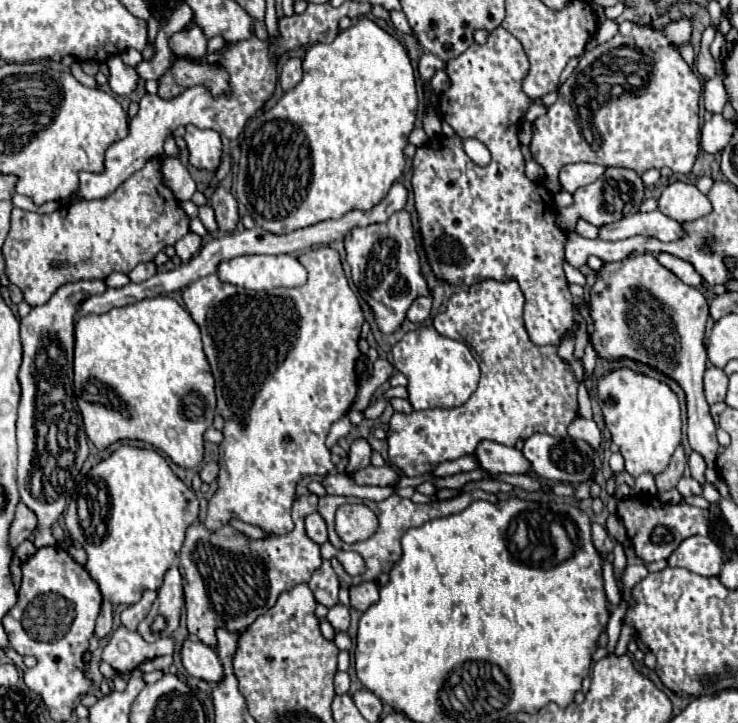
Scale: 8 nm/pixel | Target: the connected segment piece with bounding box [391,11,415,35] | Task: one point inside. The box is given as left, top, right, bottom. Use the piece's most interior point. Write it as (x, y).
(399, 20)

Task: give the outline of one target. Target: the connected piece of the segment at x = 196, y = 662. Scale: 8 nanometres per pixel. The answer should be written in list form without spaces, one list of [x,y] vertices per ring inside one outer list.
[[[185,639],[181,647],[181,661],[189,675],[207,683],[215,683],[223,677],[223,667],[215,649],[201,641]]]

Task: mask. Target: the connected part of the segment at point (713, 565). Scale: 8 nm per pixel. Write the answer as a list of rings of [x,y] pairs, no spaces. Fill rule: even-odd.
[[[693,535],[685,539],[667,559],[671,567],[683,567],[697,575],[719,575],[721,571],[721,549],[711,543],[709,537]]]

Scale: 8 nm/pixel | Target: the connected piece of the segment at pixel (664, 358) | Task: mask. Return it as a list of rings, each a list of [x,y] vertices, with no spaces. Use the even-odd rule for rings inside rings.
[[[637,253],[619,263],[605,263],[591,287],[589,311],[595,323],[593,347],[601,357],[619,359],[629,357],[657,367],[675,379],[687,395],[689,415],[689,445],[697,451],[709,469],[715,469],[719,443],[715,437],[715,423],[709,415],[709,405],[703,399],[703,373],[707,363],[705,353],[705,323],[709,309],[705,295],[685,285],[677,275],[665,269],[651,253]],[[653,299],[671,317],[673,329],[665,329],[665,319],[653,319]]]

